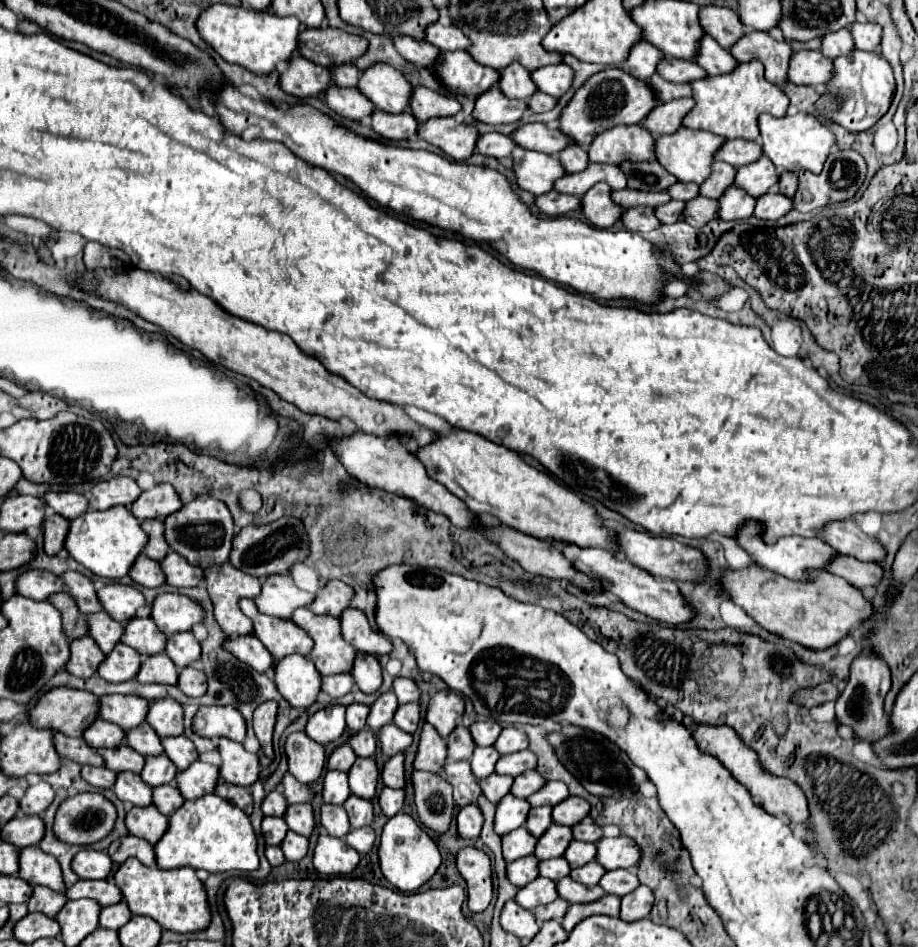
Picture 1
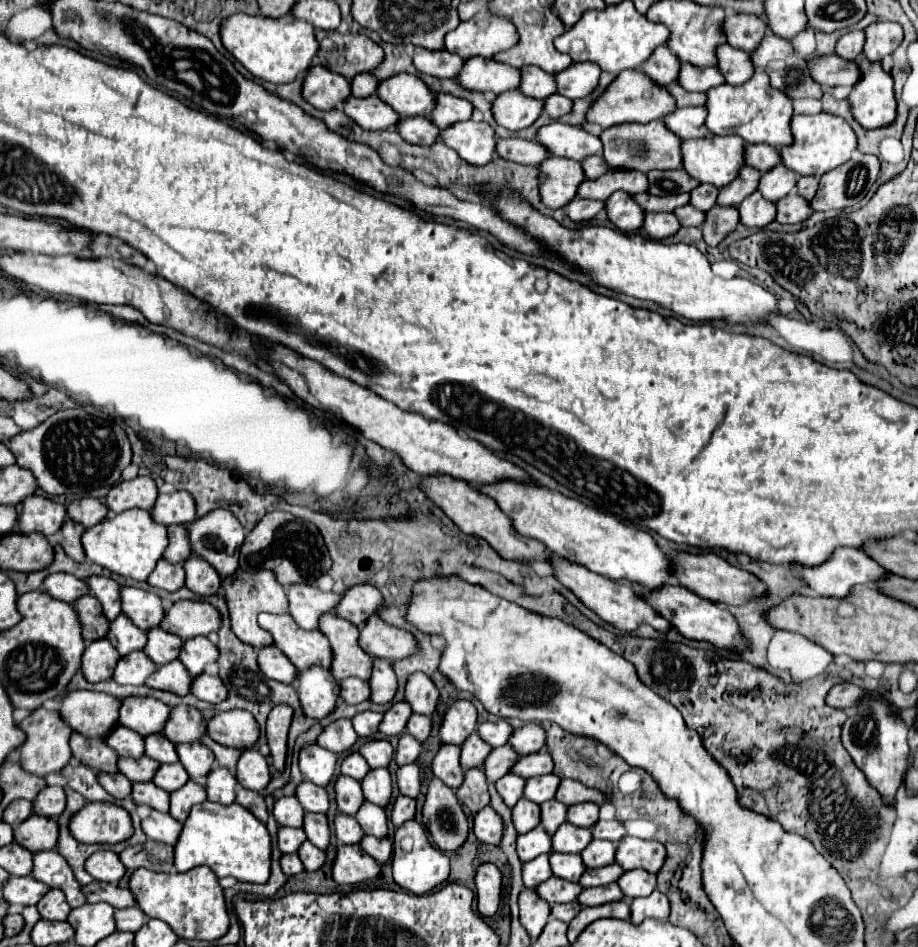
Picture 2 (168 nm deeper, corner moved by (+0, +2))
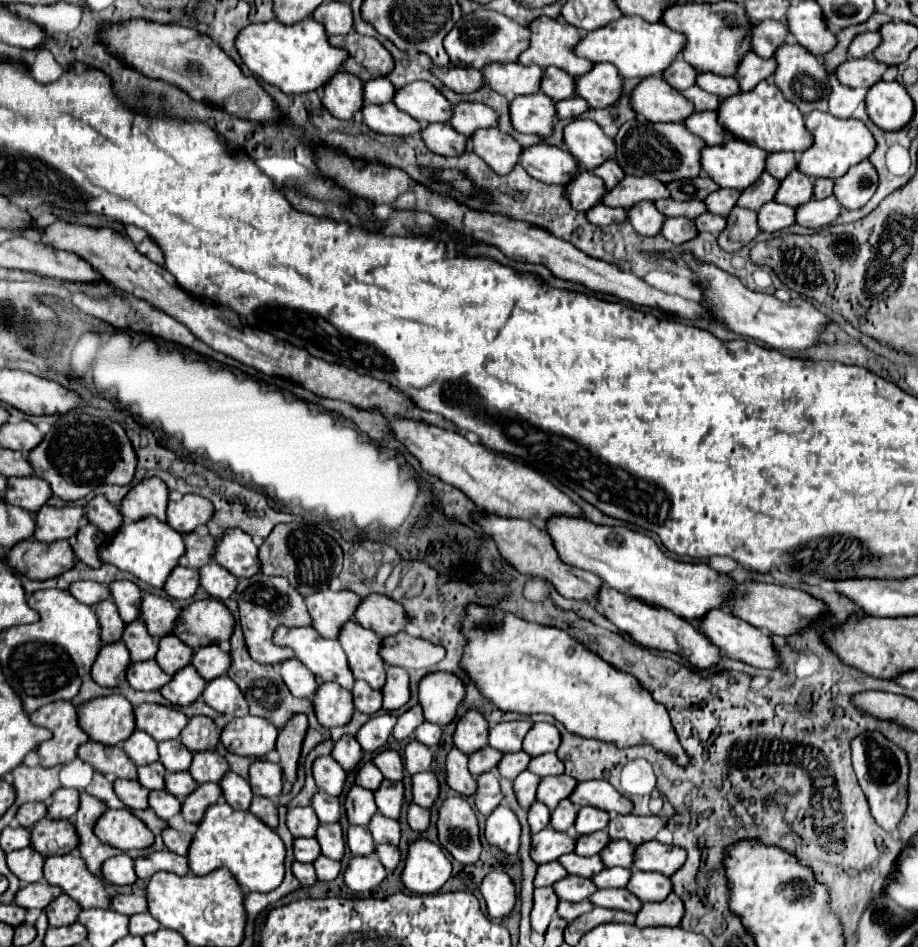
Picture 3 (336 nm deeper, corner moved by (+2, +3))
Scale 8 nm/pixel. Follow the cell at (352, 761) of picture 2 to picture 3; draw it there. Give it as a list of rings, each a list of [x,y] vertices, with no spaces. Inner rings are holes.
[[[366,762],[364,766],[360,766],[356,774],[358,774],[356,784],[362,786],[362,788],[368,788],[368,790],[372,790],[372,792],[378,790],[380,784],[382,784],[382,780],[384,780],[382,772],[380,772],[372,762]]]

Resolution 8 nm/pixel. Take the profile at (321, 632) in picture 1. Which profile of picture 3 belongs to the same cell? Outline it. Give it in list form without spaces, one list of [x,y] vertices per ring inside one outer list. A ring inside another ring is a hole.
[[[352,622],[342,628],[338,642],[342,644],[350,670],[356,680],[368,682],[372,688],[380,690],[386,684],[386,668],[384,660],[380,656],[382,648],[382,638],[374,634],[372,630],[362,628],[360,624]]]

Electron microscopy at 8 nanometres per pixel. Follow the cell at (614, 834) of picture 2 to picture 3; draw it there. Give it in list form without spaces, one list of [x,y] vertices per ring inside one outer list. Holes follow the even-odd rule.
[[[612,816],[608,824],[608,834],[612,840],[624,838],[634,846],[640,846],[648,840],[654,840],[658,830],[666,826],[666,820],[662,816]]]

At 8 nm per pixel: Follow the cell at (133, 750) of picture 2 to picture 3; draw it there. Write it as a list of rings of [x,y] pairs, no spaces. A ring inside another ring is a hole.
[[[136,730],[126,742],[124,742],[124,752],[138,764],[138,766],[146,766],[158,760],[158,742],[142,732]]]

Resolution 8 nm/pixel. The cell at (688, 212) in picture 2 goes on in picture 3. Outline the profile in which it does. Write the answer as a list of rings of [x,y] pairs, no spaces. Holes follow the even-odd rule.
[[[706,212],[696,218],[696,228],[698,228],[698,232],[710,232],[710,234],[718,236],[726,228],[726,218],[716,216],[712,212]]]

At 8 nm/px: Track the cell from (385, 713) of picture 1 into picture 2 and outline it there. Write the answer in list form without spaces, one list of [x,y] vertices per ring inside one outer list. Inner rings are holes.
[[[398,701],[398,703],[392,703],[390,709],[384,713],[384,719],[380,723],[380,733],[386,735],[386,737],[392,737],[392,735],[400,735],[404,731],[404,725],[410,717],[412,709],[406,701]]]

